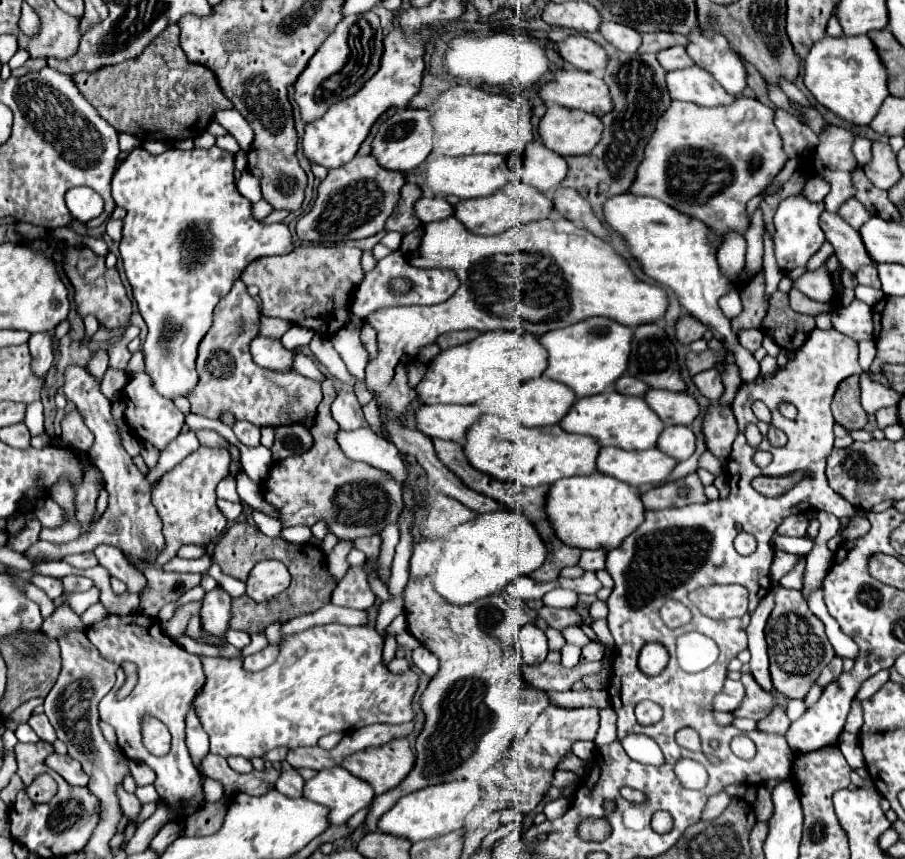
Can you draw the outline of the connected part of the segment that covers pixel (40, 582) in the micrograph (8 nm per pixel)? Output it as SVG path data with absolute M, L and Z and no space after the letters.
M34 576L32 578L32 584L34 586L38 586L38 588L42 588L46 594L48 594L48 598L58 598L58 596L62 596L62 580L60 578L54 578L54 576Z

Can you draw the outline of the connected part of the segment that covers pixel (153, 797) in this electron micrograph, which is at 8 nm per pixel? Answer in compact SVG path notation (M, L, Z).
M152 784L136 788L136 796L138 796L138 800L142 804L146 804L146 802L158 802L160 800L160 796L158 796L158 792L156 792L156 788Z

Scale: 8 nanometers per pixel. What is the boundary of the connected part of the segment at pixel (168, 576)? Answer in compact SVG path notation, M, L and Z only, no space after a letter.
M138 562L140 570L144 570L144 576L148 580L148 586L140 594L140 606L138 612L156 618L160 608L172 600L178 600L186 590L200 584L200 574L182 574L182 572L166 572L162 568L154 568L148 564Z

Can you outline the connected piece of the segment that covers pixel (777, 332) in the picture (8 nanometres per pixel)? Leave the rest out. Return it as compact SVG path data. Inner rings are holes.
M776 292L772 296L768 314L762 320L762 330L764 332L768 330L768 336L774 338L774 342L780 348L796 350L796 342L800 348L812 328L816 328L812 316L804 316L798 312L794 312L794 316L792 316L792 308L788 304L788 294Z

